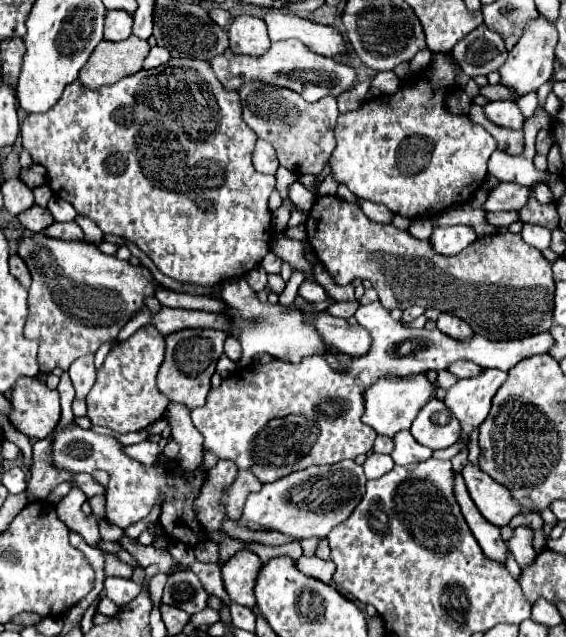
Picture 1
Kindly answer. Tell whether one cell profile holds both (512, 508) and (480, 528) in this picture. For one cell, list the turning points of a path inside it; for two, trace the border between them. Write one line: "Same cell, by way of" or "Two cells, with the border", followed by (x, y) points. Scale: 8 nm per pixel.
Two cells, with the border (460, 473), (479, 513), (490, 524), (501, 528)

